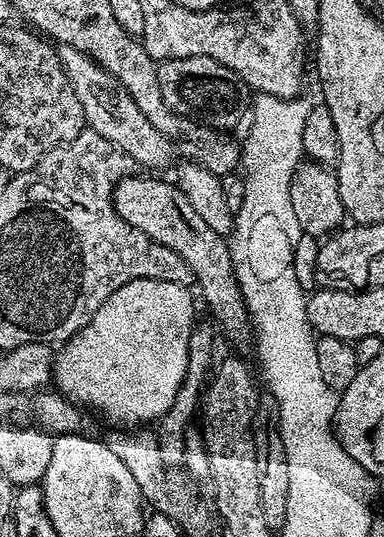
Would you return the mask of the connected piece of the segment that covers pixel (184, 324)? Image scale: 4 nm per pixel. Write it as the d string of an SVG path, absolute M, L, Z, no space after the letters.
M134 279L121 285L95 316L58 348L53 359L58 394L100 411L111 425L123 429L162 419L181 389L189 361L189 337L197 322L191 293L173 281L156 279Z

